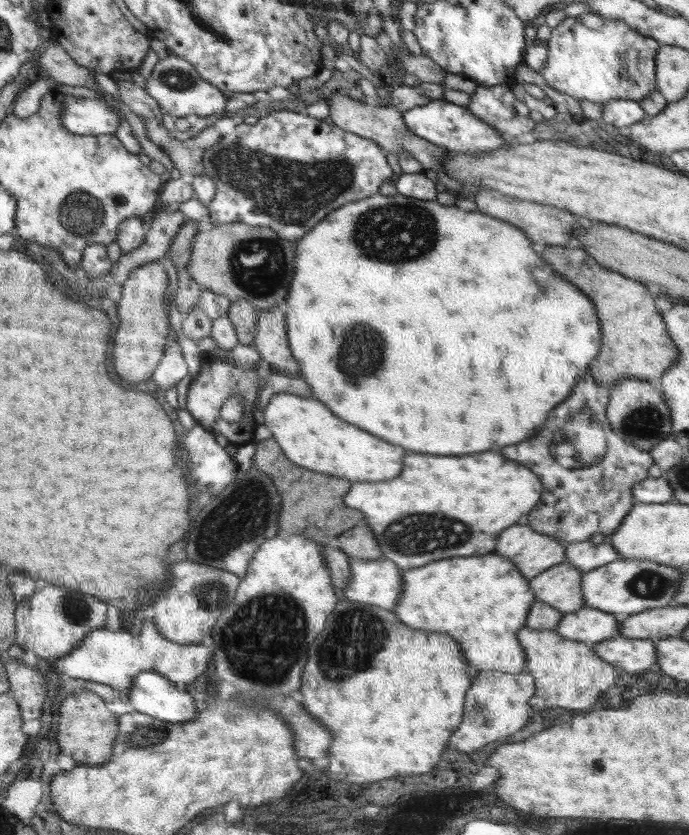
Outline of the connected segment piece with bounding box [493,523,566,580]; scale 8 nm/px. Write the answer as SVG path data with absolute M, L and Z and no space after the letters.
M516 523L502 530L493 553L510 558L518 571L530 580L544 570L564 563L566 547L556 537Z

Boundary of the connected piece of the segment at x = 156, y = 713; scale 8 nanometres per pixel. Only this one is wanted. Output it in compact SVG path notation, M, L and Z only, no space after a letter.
M153 670L139 672L127 698L139 713L171 723L183 723L198 715L188 692Z

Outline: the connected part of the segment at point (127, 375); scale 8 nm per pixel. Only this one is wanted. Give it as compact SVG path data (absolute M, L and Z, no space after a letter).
M158 261L146 263L130 271L122 284L120 301L112 306L118 330L114 342L114 366L116 372L130 382L151 379L160 359L164 355L168 336L168 313L164 296L168 286L168 275Z

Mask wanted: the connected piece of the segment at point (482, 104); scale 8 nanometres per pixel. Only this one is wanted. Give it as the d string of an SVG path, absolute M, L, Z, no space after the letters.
M506 84L492 87L478 85L466 108L512 139L524 132L531 132L535 125L530 117L531 111L514 97Z

